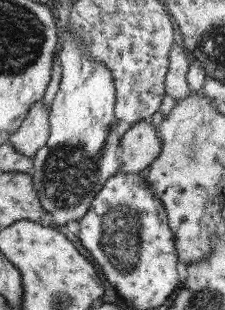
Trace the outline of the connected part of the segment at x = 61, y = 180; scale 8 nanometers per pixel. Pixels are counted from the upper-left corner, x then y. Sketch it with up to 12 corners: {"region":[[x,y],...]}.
{"region":[[66,31],[29,174],[55,225],[118,169],[115,88]]}

